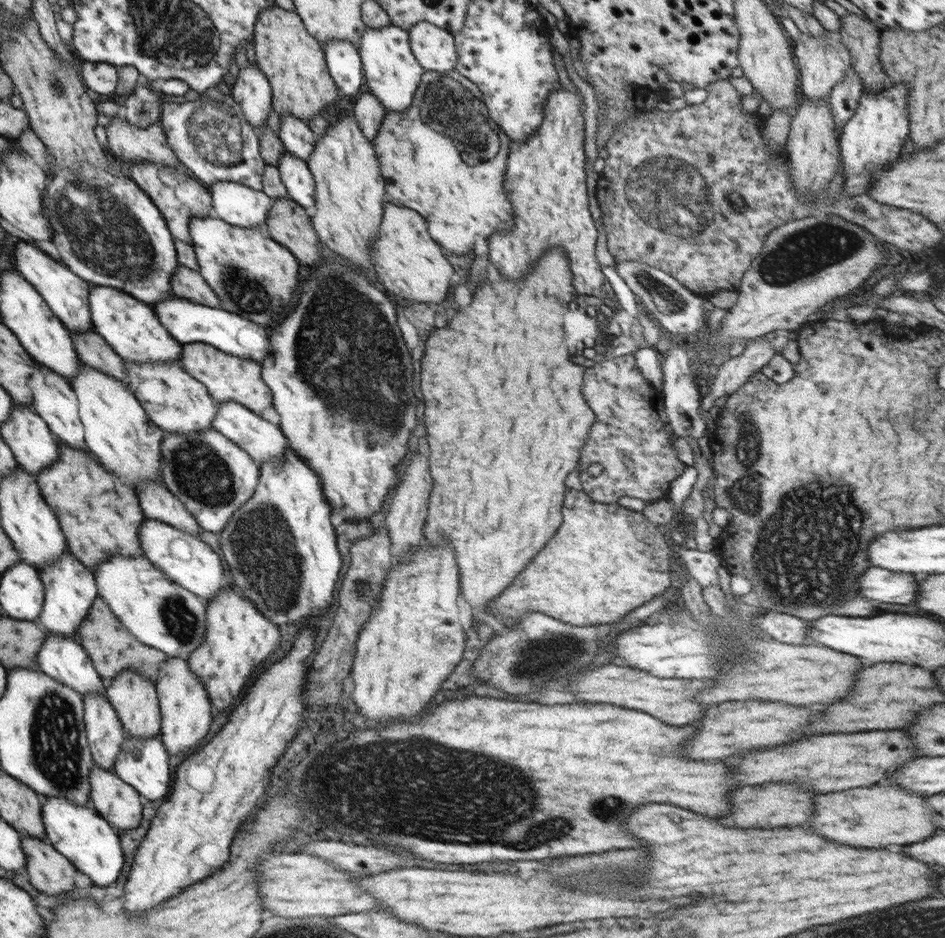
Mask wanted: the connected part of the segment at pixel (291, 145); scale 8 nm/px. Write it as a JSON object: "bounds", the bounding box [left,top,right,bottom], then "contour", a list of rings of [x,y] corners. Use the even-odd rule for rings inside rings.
{"bounds":[279,114,319,162],"contour":[[[283,114],[281,116],[279,137],[286,151],[307,162],[319,136],[305,121],[291,114]]]}

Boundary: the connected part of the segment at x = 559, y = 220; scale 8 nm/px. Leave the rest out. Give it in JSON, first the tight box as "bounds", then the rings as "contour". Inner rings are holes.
{"bounds":[490,87,615,318],"contour":[[[563,87],[550,92],[541,125],[508,152],[504,192],[514,208],[514,228],[490,236],[490,260],[502,276],[516,280],[518,276],[524,276],[530,270],[530,264],[534,264],[548,248],[564,248],[570,258],[576,290],[588,294],[579,295],[577,303],[586,307],[591,317],[598,318],[597,314],[608,307],[615,294],[594,255],[597,230],[588,209],[584,117],[580,110],[580,93]],[[595,305],[600,306],[600,312],[592,307]]]}

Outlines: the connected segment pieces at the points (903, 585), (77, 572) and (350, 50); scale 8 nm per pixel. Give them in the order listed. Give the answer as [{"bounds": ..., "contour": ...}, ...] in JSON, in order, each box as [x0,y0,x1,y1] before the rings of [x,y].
[{"bounds":[857,568,916,604],"contour":[[[868,568],[862,578],[857,578],[859,593],[866,600],[878,600],[886,604],[908,604],[916,598],[916,576],[894,574],[882,568]]]},{"bounds":[36,550,100,636],"contour":[[[68,550],[58,558],[52,566],[36,568],[40,572],[41,581],[45,585],[45,602],[41,616],[37,622],[47,632],[55,635],[74,636],[100,592],[97,590],[96,575]]]},{"bounds":[324,39,364,96],"contour":[[[334,39],[325,44],[324,51],[330,76],[340,95],[358,96],[364,84],[359,49],[349,40]]]}]

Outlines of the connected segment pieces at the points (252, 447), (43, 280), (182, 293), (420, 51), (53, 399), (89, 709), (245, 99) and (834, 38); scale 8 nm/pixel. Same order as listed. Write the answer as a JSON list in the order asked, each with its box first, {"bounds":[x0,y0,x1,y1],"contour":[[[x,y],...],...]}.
[{"bounds":[213,402,288,465],"contour":[[[238,402],[219,403],[213,427],[215,430],[220,431],[220,434],[232,440],[234,444],[240,445],[246,451],[246,454],[249,454],[250,458],[253,458],[258,465],[262,465],[264,462],[272,462],[274,458],[282,456],[288,446],[288,440],[280,431],[278,425],[267,422],[259,414],[248,410],[245,406],[238,404]]]},{"bounds":[13,240,93,333],"contour":[[[17,240],[13,256],[15,256],[15,268],[24,278],[36,287],[42,298],[53,309],[53,313],[70,331],[87,333],[93,330],[92,311],[88,310],[88,284],[82,277],[70,272],[65,263],[61,263],[50,257],[47,253],[32,244],[32,241]]]},{"bounds":[172,265,221,308],"contour":[[[184,265],[177,266],[177,272],[172,276],[172,289],[176,297],[185,298],[207,307],[218,308],[221,301],[217,293],[205,281],[198,271]]]},{"bounds":[409,22,458,73],"contour":[[[418,22],[409,30],[409,43],[423,69],[447,73],[455,68],[458,53],[453,34],[430,22]]]},{"bounds":[29,363,90,454],"contour":[[[37,363],[37,369],[34,369],[29,378],[29,385],[33,394],[32,410],[44,419],[57,441],[74,450],[82,450],[82,452],[90,454],[88,446],[86,446],[85,427],[80,417],[77,395],[73,393],[70,380]]]},{"bounds":[84,693,126,770],"contour":[[[86,693],[84,696],[84,719],[85,726],[89,731],[89,741],[93,750],[94,762],[106,770],[113,770],[118,754],[120,754],[126,743],[126,730],[123,726],[119,714],[113,704],[108,702],[108,696],[104,693]]]},{"bounds":[231,61,273,134],"contour":[[[248,61],[246,68],[239,70],[238,77],[235,80],[231,93],[234,95],[234,98],[237,99],[237,101],[243,106],[243,113],[249,120],[250,124],[258,127],[259,133],[261,134],[260,128],[261,126],[267,124],[267,116],[270,109],[273,107],[273,96],[271,86],[257,64]]]},{"bounds":[792,30,851,102],"contour":[[[825,30],[823,36],[825,37],[822,40],[820,37],[814,38],[801,32],[797,41],[792,42],[799,70],[800,95],[814,102],[820,99],[828,100],[830,91],[844,80],[844,76],[851,69],[850,51],[841,41],[838,33]]]}]

